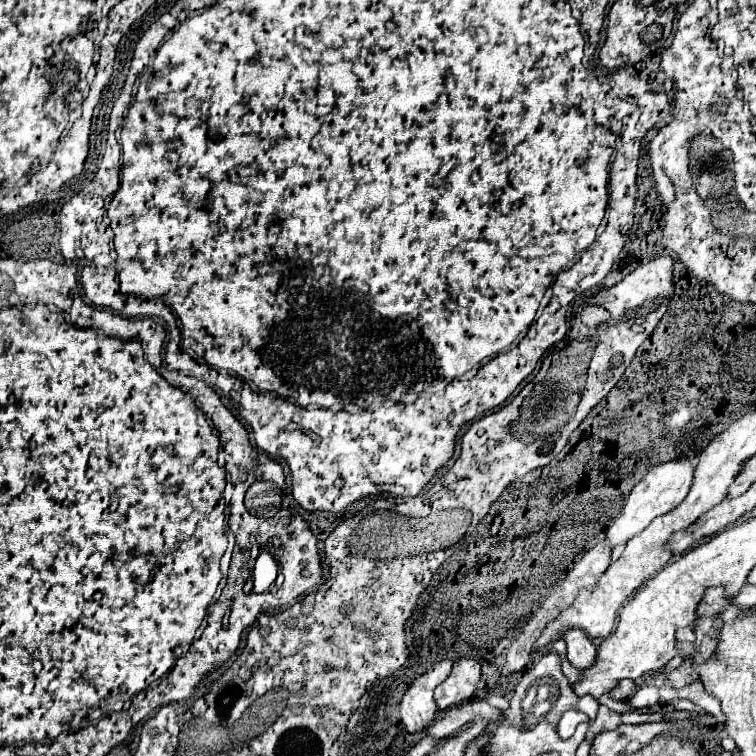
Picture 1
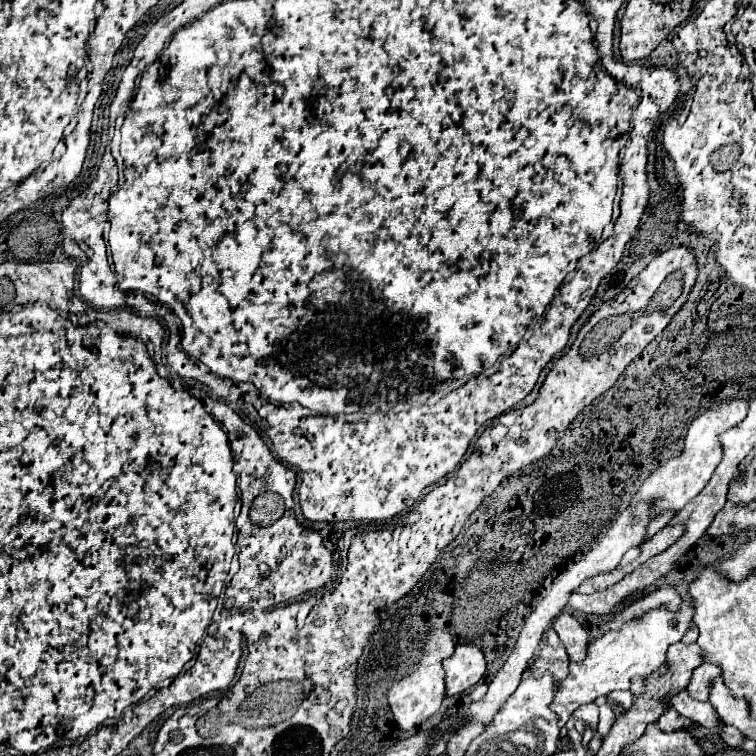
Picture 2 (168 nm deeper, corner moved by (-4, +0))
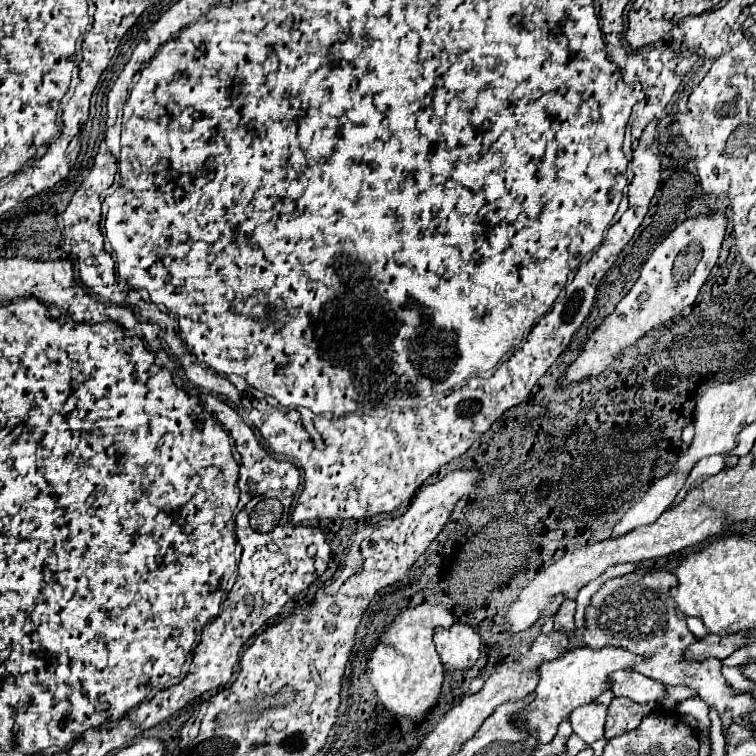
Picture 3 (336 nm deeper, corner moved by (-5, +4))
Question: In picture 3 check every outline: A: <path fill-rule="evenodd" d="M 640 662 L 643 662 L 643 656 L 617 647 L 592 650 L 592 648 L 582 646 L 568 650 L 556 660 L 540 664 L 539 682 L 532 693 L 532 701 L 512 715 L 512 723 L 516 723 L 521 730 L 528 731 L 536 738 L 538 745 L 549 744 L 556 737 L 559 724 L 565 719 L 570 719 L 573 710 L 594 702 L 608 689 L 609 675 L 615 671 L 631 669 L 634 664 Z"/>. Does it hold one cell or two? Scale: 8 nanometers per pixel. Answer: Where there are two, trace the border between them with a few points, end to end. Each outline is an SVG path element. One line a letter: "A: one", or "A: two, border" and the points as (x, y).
A: one

